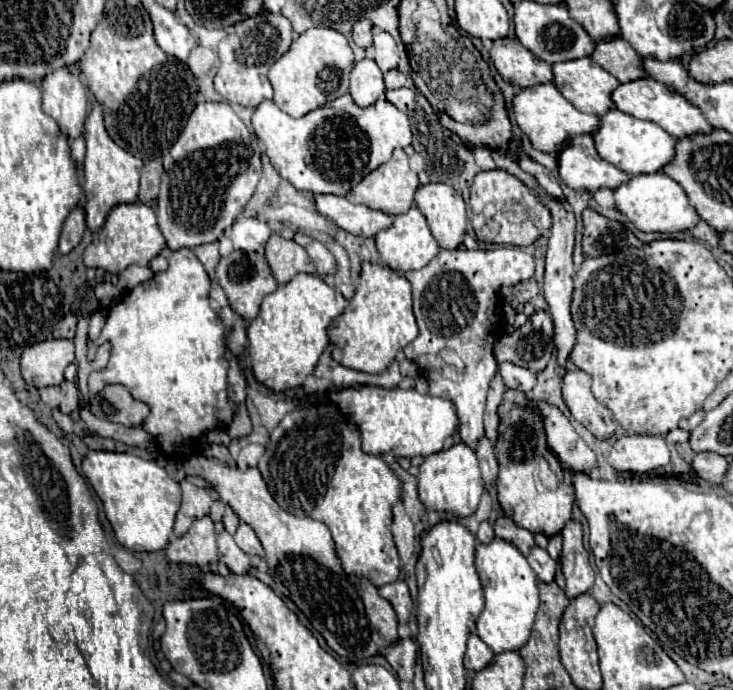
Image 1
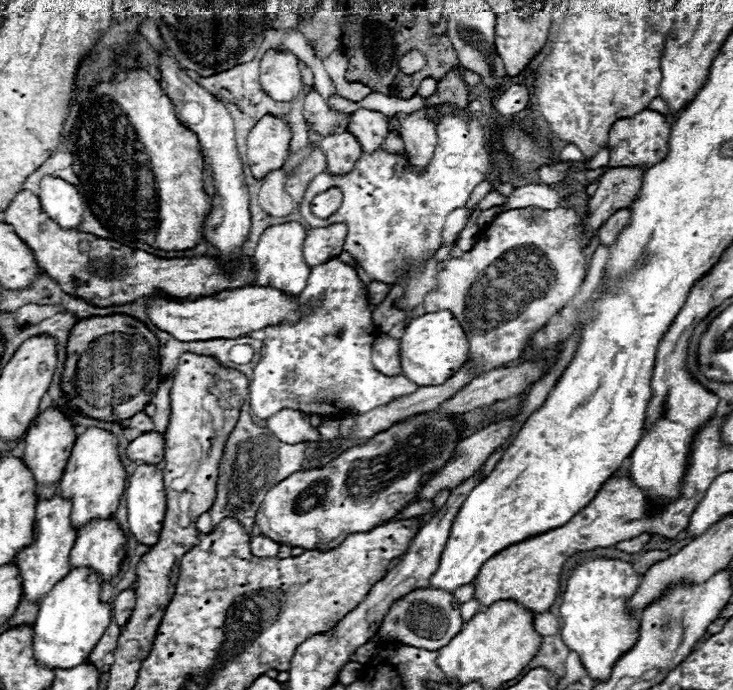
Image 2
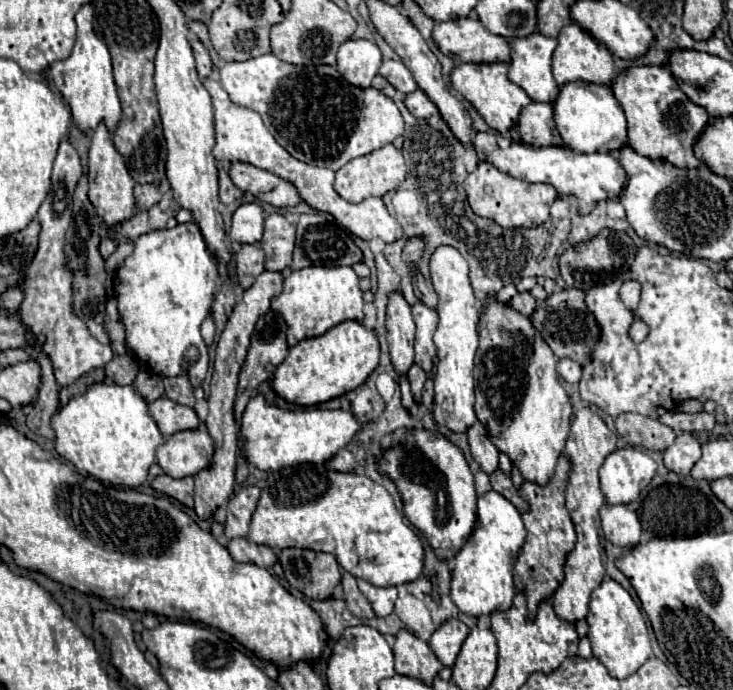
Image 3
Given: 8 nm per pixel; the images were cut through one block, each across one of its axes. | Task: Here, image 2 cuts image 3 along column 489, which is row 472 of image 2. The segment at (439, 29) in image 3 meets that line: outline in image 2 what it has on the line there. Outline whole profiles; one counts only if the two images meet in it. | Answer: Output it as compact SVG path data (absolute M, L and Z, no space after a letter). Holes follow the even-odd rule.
M50 406L46 412L38 414L36 420L30 424L28 432L26 432L26 438L24 438L24 454L22 454L22 460L26 464L26 468L34 474L34 480L36 480L36 486L44 486L44 488L52 488L52 492L38 492L38 498L40 500L48 500L56 494L58 490L58 482L60 482L60 476L68 464L68 458L70 458L70 452L72 452L72 446L74 446L74 440L76 440L76 430L72 426L72 422L54 406Z

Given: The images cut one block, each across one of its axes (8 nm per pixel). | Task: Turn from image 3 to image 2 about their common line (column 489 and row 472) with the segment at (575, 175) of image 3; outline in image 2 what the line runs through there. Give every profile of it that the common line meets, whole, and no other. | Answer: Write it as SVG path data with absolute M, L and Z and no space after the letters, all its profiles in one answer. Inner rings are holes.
M140 464L134 474L126 480L126 490L124 490L126 506L128 506L128 530L136 538L138 544L154 546L160 538L162 530L162 520L166 512L166 492L164 492L164 476L162 470L156 468L154 464Z

